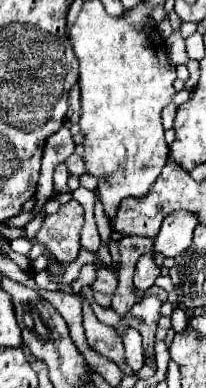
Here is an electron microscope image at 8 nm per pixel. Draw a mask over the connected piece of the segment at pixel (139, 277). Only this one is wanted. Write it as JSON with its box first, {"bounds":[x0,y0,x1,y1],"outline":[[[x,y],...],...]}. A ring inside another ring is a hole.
{"bounds":[134,253,160,291],"outline":[[[150,253],[142,255],[138,265],[136,265],[136,273],[134,273],[134,287],[140,291],[146,291],[148,287],[154,285],[156,277],[160,275],[160,269],[154,265],[154,257]]]}

